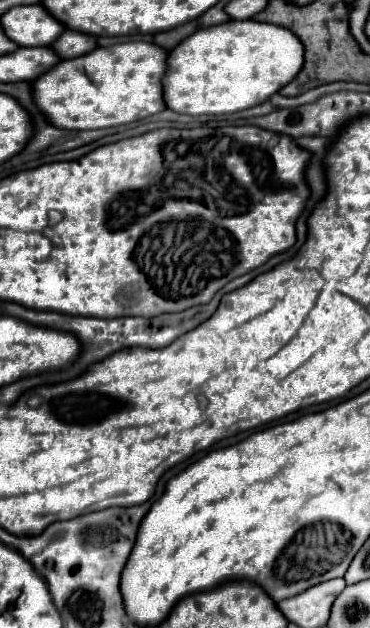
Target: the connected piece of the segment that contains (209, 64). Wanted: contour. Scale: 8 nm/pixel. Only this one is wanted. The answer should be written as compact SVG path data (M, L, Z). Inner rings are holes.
M227 21L183 39L167 59L163 97L169 109L187 115L225 115L265 103L289 85L303 67L305 47L285 27L259 21Z

